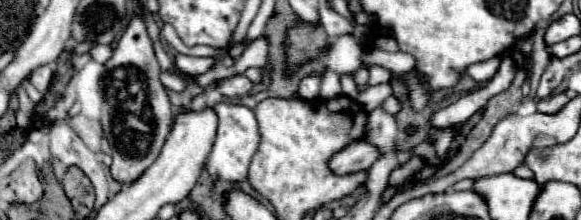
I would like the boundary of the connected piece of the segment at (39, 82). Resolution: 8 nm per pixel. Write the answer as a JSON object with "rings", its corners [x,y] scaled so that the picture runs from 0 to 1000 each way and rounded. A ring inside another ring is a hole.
{"rings":[[[72,300],[72,309],[59,318],[59,327],[55,327],[55,345],[52,345],[52,382],[55,382],[65,418],[72,418],[72,427],[83,409],[86,364],[90,364],[90,318],[86,318],[86,309],[79,309],[79,300]]]}

